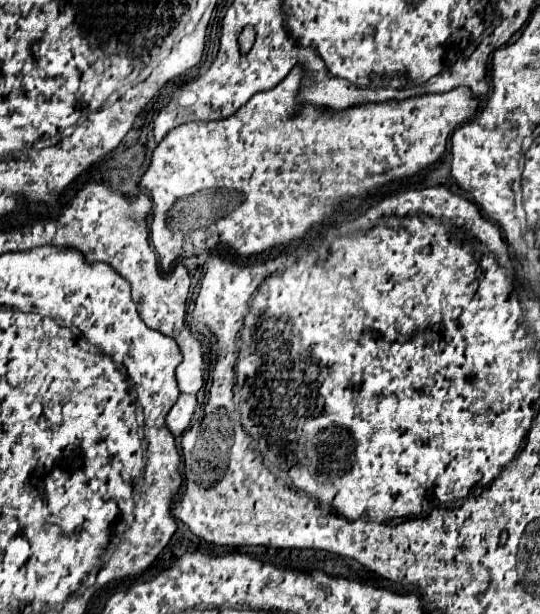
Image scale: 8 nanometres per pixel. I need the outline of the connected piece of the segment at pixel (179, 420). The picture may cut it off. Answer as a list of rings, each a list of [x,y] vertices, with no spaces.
[[[185,393],[179,395],[173,409],[167,413],[167,427],[173,431],[173,435],[181,435],[189,427],[195,407],[197,407],[195,395],[185,395]]]

